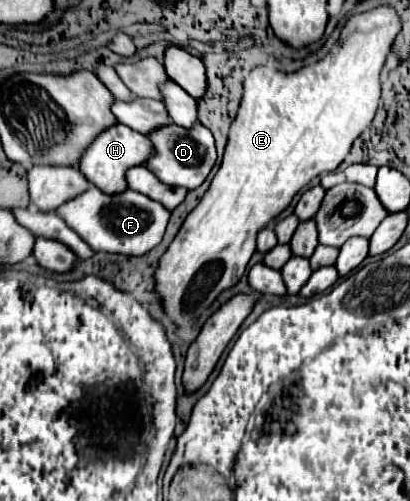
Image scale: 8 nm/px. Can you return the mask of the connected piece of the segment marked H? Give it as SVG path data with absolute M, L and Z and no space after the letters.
M115 123L113 127L101 131L91 141L91 147L87 147L87 151L79 159L79 169L87 177L87 181L91 181L101 191L113 195L127 189L125 171L133 165L141 165L143 161L147 161L149 155L151 155L151 141L147 139L147 135L139 135L137 131L131 131L127 125Z

